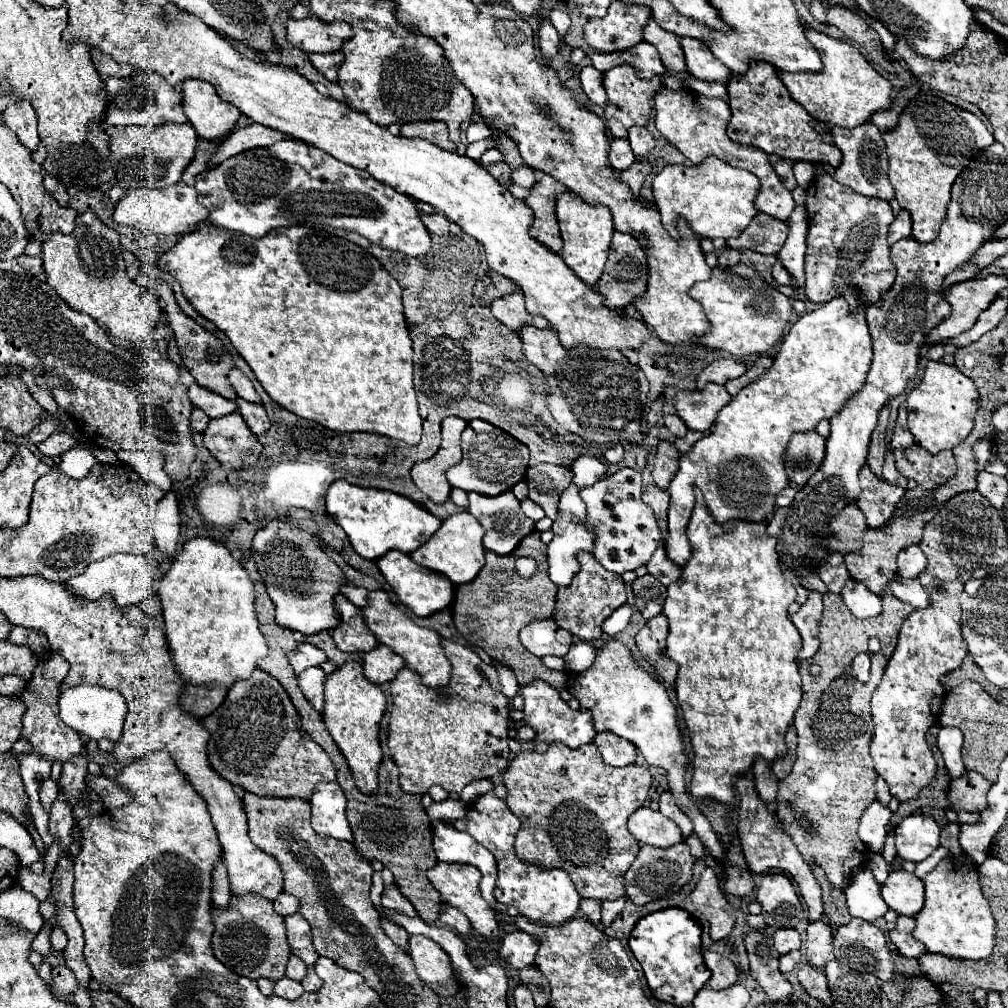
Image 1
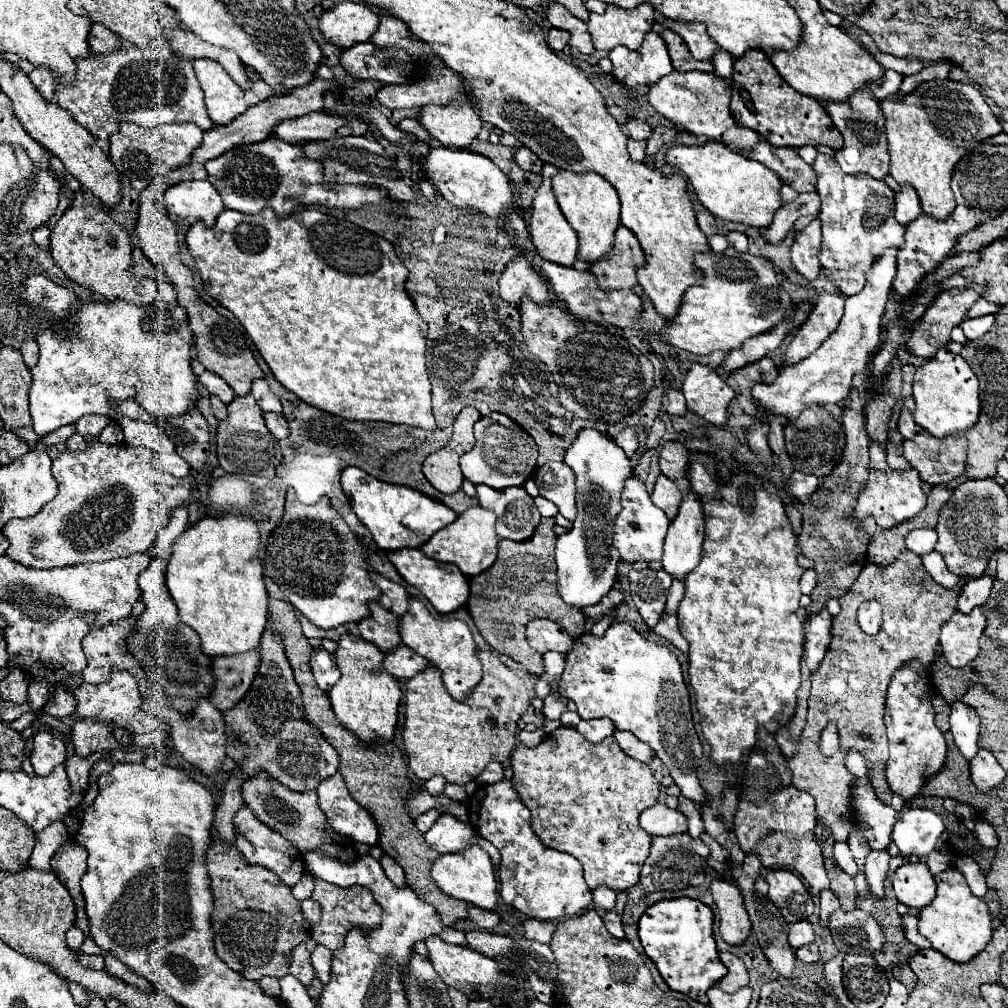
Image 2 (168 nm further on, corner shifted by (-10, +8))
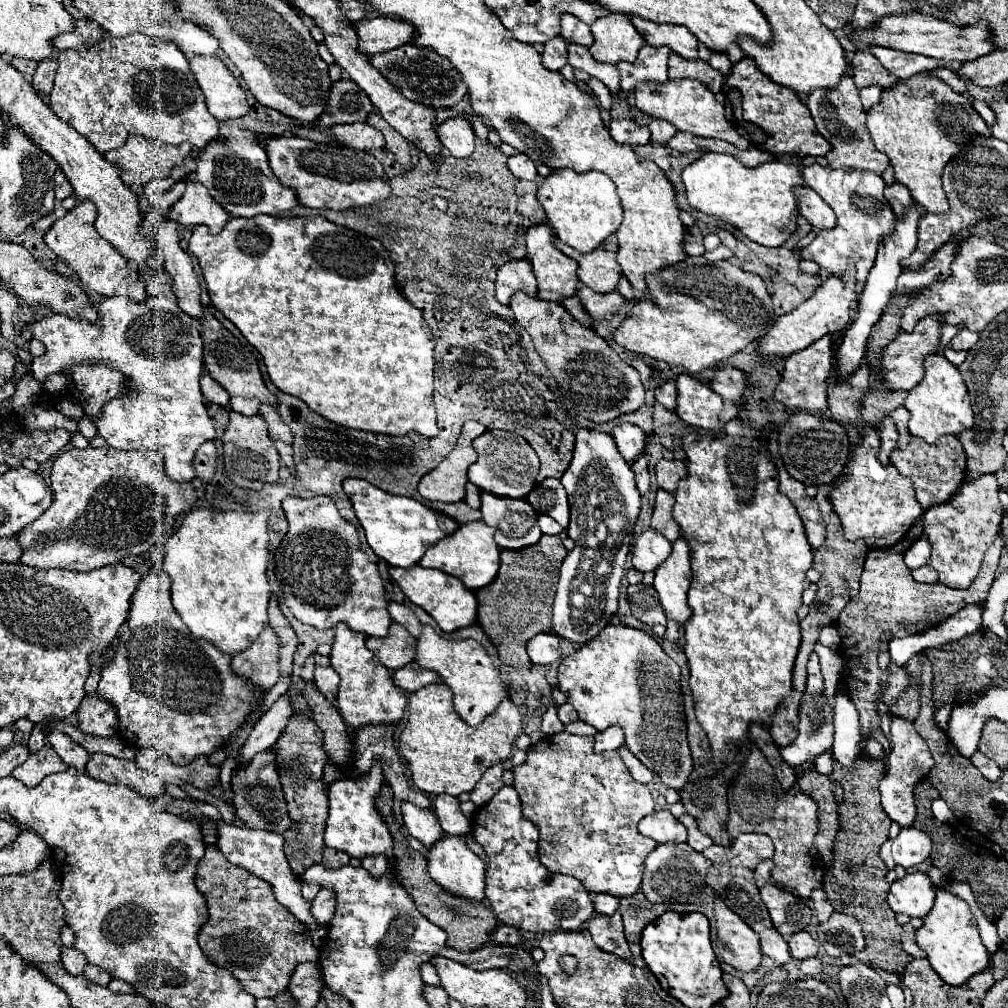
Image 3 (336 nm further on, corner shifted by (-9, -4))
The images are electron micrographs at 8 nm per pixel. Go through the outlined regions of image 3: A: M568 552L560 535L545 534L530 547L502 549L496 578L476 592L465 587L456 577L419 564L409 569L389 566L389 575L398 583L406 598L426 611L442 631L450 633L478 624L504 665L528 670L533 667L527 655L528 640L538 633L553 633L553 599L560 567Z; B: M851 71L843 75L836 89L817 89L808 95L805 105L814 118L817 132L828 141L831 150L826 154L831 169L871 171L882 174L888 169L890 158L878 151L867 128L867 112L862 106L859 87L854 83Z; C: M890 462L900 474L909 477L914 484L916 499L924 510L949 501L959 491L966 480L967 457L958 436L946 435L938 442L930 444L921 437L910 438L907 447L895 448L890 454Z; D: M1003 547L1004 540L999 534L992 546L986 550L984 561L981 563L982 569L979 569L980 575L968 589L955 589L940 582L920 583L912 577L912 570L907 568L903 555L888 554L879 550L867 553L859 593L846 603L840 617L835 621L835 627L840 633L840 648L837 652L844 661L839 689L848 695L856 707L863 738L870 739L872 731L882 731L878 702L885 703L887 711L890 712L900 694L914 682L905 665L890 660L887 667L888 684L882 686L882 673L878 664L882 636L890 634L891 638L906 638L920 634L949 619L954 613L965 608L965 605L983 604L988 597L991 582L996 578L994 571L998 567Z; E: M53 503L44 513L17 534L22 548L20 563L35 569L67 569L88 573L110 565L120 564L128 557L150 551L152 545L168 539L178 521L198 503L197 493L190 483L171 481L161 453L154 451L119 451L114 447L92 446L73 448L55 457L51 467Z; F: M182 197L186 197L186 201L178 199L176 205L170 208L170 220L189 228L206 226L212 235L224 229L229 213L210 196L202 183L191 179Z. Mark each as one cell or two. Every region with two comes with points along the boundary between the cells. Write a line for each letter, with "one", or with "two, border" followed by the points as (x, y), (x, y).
A: two, border (475, 592), (476, 608), (477, 623)
B: one
C: one
D: one
E: one
F: one

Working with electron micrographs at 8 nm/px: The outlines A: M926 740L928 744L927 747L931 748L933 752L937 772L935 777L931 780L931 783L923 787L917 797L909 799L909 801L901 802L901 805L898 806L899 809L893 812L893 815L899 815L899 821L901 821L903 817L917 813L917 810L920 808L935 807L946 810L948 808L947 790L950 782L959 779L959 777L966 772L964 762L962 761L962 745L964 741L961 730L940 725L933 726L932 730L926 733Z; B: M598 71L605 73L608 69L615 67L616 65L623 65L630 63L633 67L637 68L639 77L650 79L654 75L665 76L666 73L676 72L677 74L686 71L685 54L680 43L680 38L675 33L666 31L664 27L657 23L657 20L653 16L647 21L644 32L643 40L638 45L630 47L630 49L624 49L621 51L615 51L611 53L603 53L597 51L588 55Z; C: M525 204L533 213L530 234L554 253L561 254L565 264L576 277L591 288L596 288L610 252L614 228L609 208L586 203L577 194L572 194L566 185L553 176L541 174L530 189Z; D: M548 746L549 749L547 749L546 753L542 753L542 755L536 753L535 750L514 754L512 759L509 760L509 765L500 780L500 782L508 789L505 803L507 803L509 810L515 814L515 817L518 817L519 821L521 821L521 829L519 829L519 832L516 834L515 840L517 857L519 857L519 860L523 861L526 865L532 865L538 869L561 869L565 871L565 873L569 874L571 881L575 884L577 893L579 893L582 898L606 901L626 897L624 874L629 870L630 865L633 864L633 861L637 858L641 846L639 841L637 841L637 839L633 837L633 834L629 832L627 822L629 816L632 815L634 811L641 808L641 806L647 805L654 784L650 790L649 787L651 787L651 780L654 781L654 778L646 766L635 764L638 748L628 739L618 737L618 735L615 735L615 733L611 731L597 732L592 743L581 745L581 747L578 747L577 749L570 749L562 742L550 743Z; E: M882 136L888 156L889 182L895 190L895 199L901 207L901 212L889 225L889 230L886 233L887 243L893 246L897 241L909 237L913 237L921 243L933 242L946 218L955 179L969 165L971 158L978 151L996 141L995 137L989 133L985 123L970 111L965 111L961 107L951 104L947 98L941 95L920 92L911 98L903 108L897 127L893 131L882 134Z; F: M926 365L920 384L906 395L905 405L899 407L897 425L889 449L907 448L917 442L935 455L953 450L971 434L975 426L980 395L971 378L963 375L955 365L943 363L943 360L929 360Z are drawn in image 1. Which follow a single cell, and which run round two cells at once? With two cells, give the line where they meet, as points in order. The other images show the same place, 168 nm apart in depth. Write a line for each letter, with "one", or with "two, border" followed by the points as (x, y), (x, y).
A: two, border (941, 726), (937, 732), (936, 744), (941, 754), (944, 768), (952, 779)
B: two, border (643, 40), (648, 41), (654, 47), (660, 61), (669, 72)
C: two, border (571, 194), (561, 193), (555, 202), (555, 215), (562, 238), (560, 253)
D: two, border (592, 741), (601, 757), (609, 764), (613, 766), (634, 764)
E: two, border (901, 210), (904, 209), (909, 213), (912, 236)
F: two, border (905, 405), (908, 429), (915, 442)

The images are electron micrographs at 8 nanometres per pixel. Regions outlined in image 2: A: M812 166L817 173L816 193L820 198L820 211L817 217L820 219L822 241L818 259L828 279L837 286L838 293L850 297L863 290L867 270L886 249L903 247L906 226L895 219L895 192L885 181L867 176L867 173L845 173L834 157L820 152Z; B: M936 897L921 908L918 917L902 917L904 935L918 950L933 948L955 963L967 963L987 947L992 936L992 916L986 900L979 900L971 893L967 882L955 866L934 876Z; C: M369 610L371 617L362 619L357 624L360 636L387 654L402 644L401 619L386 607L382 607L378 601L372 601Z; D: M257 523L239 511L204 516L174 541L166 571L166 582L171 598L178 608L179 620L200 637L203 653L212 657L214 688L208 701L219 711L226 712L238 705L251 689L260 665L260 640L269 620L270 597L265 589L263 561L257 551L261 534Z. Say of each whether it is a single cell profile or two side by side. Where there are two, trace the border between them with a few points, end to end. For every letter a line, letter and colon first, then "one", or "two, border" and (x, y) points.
A: one
B: two, border (918, 917), (917, 929), (930, 943), (931, 947)
C: one
D: two, border (258, 648), (234, 654), (218, 655), (212, 658)

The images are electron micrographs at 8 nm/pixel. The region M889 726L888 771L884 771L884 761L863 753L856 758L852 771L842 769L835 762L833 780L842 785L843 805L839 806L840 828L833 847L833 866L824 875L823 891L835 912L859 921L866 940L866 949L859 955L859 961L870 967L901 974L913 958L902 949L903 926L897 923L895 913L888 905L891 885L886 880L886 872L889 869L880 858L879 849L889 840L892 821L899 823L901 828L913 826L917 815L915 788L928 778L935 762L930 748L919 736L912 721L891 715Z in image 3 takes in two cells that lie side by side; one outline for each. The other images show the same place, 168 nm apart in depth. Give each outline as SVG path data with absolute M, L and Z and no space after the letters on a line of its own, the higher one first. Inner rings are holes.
M891 715L890 717L890 750L888 750L888 765L890 769L885 772L879 785L881 804L884 812L890 819L899 823L901 828L913 826L917 815L915 805L915 788L923 779L928 778L930 769L934 767L934 758L930 748L919 736L912 721Z
M863 753L856 758L852 771L842 769L835 762L833 780L842 785L843 805L839 806L840 828L833 847L833 866L824 875L823 891L835 912L859 921L866 940L866 949L859 955L859 961L870 967L901 974L913 958L902 949L903 926L897 923L887 900L891 886L886 880L889 869L879 856L881 845L889 840L892 823L881 804L879 785L885 775L884 768L884 761Z

